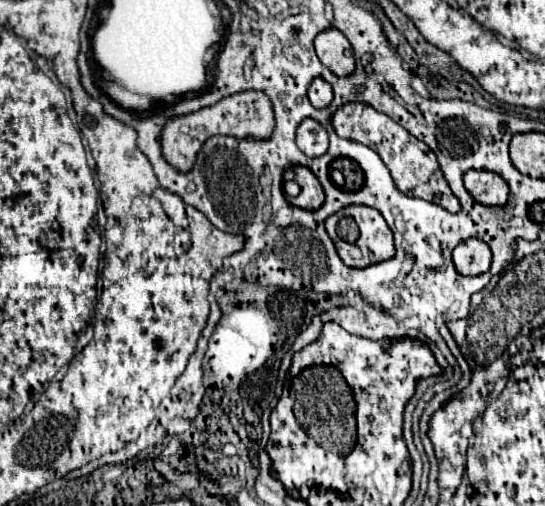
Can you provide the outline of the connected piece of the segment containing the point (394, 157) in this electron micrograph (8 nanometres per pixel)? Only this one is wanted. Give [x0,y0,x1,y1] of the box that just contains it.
[333,103,461,213]

